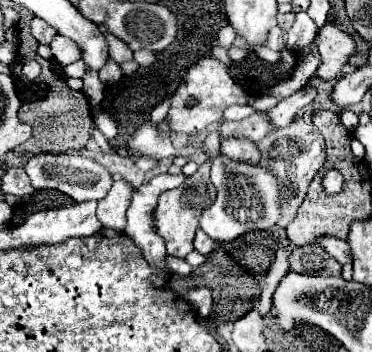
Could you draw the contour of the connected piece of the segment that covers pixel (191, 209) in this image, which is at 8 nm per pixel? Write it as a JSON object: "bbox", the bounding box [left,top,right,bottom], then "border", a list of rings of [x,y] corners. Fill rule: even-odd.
{"bbox":[154,163,216,259],"border":[[[204,163],[200,169],[186,179],[186,183],[178,189],[164,191],[158,199],[158,205],[154,209],[154,231],[164,239],[166,243],[166,253],[178,259],[184,259],[194,247],[192,239],[198,227],[200,213],[206,209],[206,205],[212,205],[212,193],[216,195],[212,183],[210,183],[210,165]]]}

